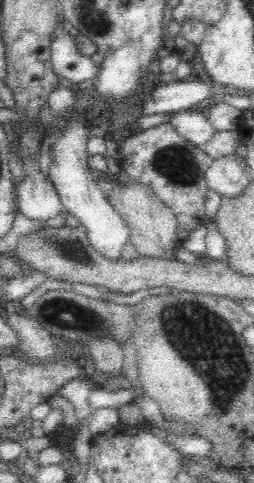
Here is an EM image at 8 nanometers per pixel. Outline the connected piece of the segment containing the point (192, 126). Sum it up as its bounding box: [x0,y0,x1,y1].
[168,110,216,149]

